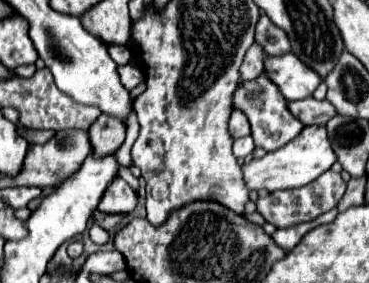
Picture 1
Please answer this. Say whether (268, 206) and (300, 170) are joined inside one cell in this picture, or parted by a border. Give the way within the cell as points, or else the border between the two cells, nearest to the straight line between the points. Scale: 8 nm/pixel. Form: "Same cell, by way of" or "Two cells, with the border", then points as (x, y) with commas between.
Two cells, with the border (269, 192), (303, 187), (315, 181), (328, 169), (331, 169)

